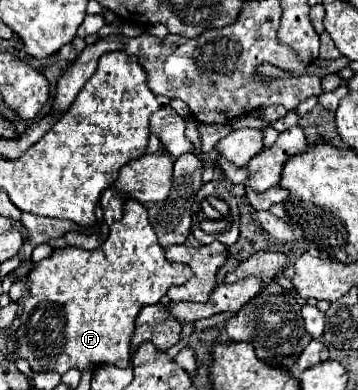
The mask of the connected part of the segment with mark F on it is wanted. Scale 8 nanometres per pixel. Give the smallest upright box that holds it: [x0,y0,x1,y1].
[17,200,193,374]

